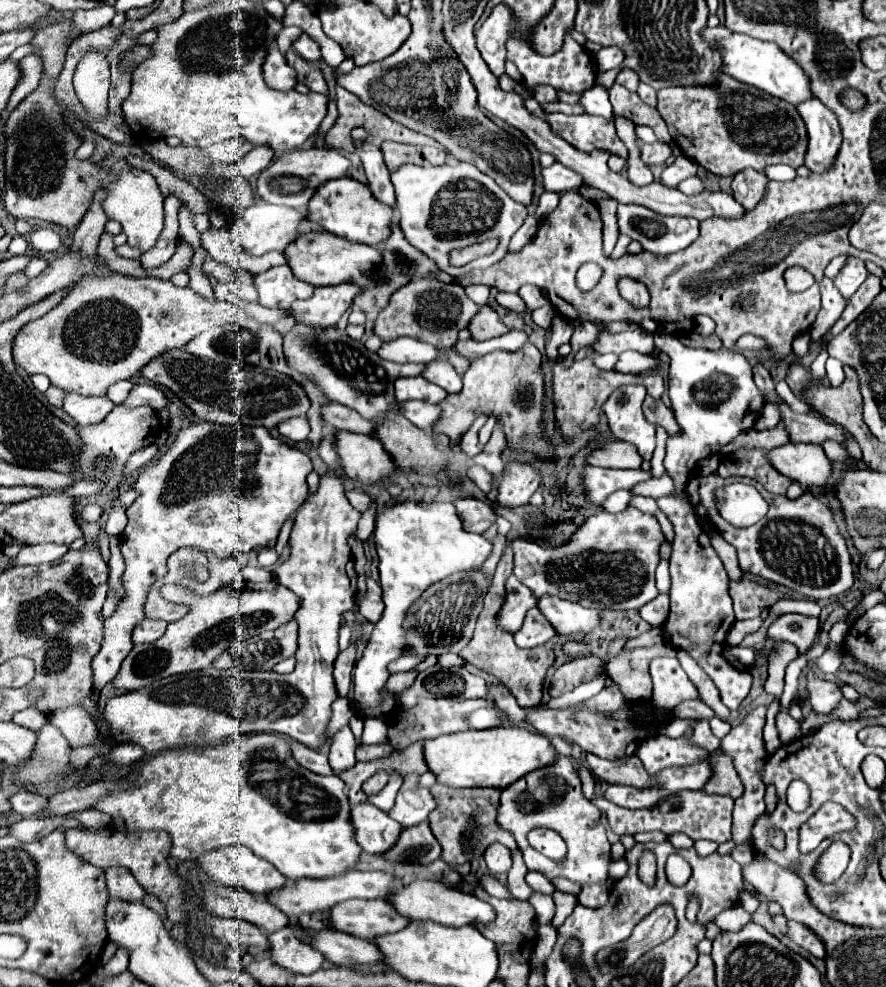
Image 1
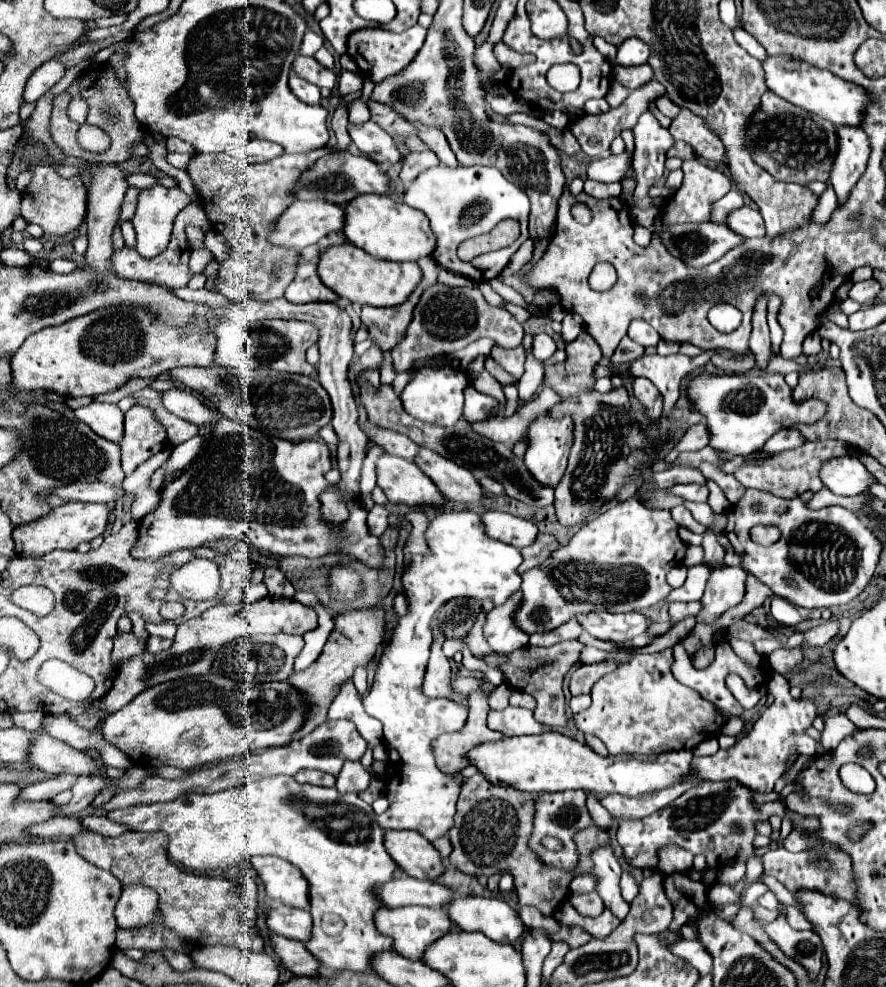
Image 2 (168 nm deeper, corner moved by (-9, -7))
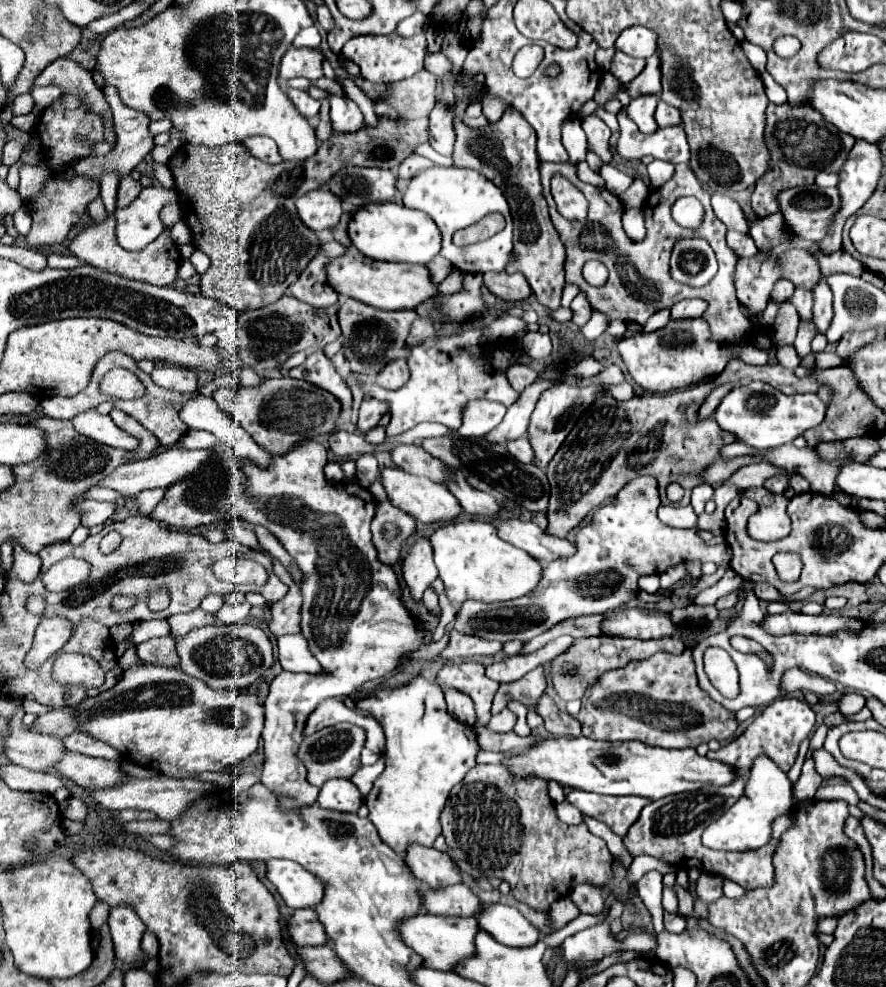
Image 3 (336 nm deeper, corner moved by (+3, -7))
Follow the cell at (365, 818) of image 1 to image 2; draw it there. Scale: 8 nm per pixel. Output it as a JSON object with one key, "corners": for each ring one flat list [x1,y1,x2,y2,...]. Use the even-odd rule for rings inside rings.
{"corners":[[385,831,385,847,401,871,419,881,435,881,445,871,439,851,417,831]]}

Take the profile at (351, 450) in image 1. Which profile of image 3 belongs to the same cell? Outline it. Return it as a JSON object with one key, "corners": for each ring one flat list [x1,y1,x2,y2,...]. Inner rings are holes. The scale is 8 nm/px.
{"corners":[[383,467,379,473,379,481,385,487,387,499,403,509,405,513,409,513,411,517,415,517,421,523,445,523,455,519,463,509,457,503,457,499,447,491,447,487,443,487,441,483,433,483,429,479,421,479,421,477,413,477,401,469,395,467]]}

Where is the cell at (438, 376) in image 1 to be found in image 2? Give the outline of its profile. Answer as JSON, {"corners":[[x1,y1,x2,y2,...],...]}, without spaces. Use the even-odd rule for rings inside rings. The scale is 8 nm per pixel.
{"corners":[[467,387,465,389,465,409,463,409,463,417,465,417,465,421,469,425,473,425,477,421,483,421,483,419,489,419,493,411,503,413,503,409,497,409,497,407,499,407,499,401,493,399,491,395,479,393,473,387]]}

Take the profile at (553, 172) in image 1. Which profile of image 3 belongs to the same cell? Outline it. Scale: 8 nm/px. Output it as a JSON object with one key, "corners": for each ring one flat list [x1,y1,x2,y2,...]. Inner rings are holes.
{"corners":[[619,113,617,119,619,119,619,127,625,127,621,129,621,137,615,147,615,153,623,161,639,161,645,155,653,155,655,159,669,161,669,163,689,161,689,147,681,125,657,129,653,135,641,135,625,113]]}

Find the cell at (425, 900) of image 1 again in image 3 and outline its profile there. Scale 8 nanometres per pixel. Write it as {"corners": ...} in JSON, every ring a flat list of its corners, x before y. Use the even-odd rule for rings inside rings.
{"corners":[[501,903,483,905,477,911,475,919,477,919,477,927,493,935,493,939,501,945,529,947,539,939,537,927,533,927,517,909]]}

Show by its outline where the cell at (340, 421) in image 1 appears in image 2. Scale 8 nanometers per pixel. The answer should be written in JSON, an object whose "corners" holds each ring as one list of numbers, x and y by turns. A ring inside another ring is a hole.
{"corners":[[373,427,371,431,367,431,369,439,373,439,377,445,381,445,387,453,397,455,401,459,407,459,411,463,415,463,415,453,419,451,419,445,409,441,405,435,389,431,389,429,381,429,381,427]]}

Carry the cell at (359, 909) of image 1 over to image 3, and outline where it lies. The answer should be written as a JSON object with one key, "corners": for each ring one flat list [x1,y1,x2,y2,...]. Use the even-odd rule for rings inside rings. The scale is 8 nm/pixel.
{"corners":[[417,913,415,917,403,919,395,931,399,933,401,941,423,957,425,967,449,971,461,959,473,955,473,935,477,935,477,921,473,917,455,917,455,915,431,915,431,913]]}

